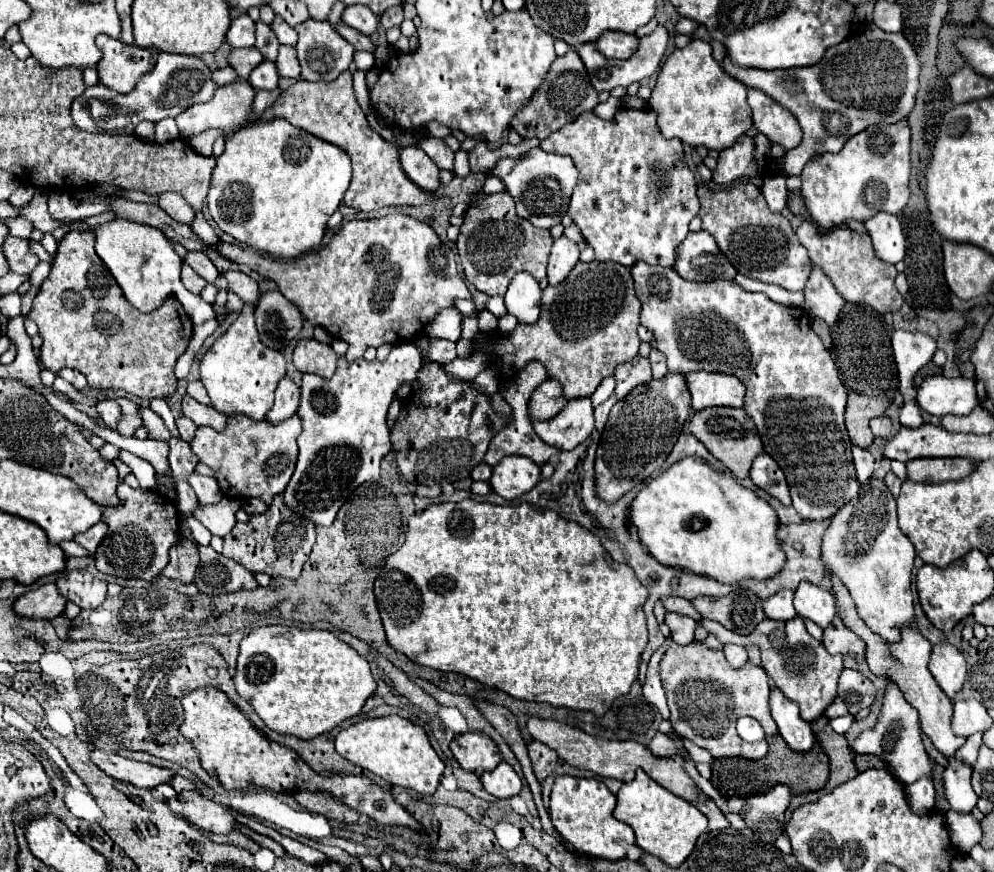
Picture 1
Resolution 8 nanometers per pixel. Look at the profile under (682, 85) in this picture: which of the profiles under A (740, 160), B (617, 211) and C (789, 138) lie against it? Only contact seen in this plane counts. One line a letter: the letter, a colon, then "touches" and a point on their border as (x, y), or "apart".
A: touches (734, 142)
B: touches (661, 131)
C: touches (749, 106)

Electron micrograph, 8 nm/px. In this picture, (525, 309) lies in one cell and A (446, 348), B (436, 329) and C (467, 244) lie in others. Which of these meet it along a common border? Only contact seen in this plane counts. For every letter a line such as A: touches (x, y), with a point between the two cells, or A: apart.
A: apart
B: apart
C: touches (515, 274)

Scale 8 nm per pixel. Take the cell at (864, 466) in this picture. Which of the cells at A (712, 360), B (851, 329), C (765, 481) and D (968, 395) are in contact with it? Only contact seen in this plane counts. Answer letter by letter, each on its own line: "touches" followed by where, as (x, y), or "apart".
A: touches (854, 467)
B: touches (860, 446)
C: apart
D: apart

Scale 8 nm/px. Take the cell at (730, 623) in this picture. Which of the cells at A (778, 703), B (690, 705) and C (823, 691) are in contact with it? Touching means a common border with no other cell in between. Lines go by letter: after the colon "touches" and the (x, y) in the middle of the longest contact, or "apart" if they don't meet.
A: apart
B: apart
C: touches (732, 630)

